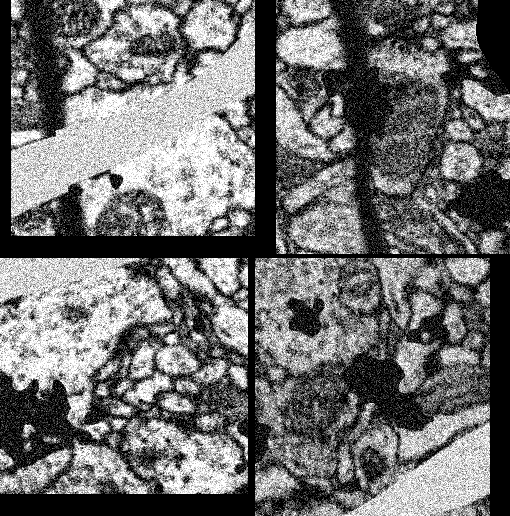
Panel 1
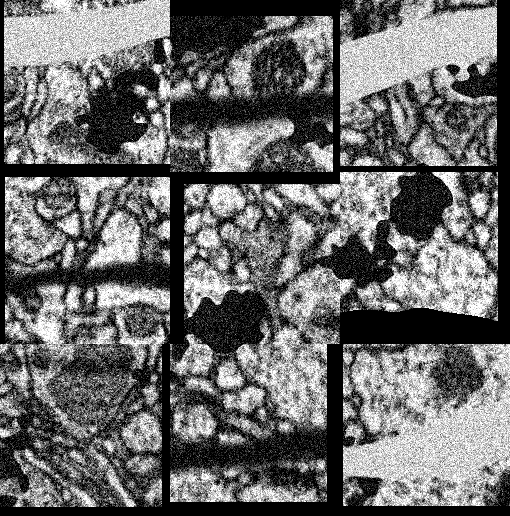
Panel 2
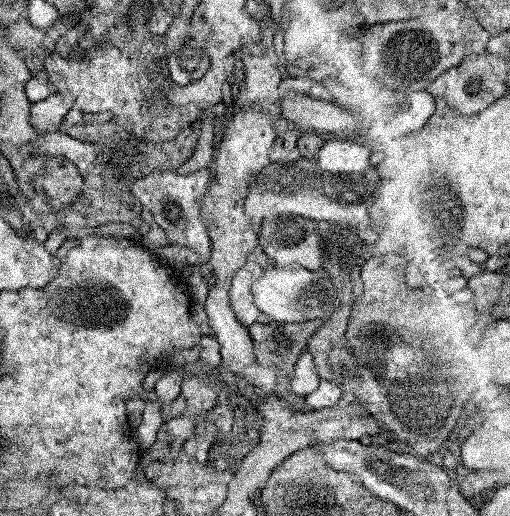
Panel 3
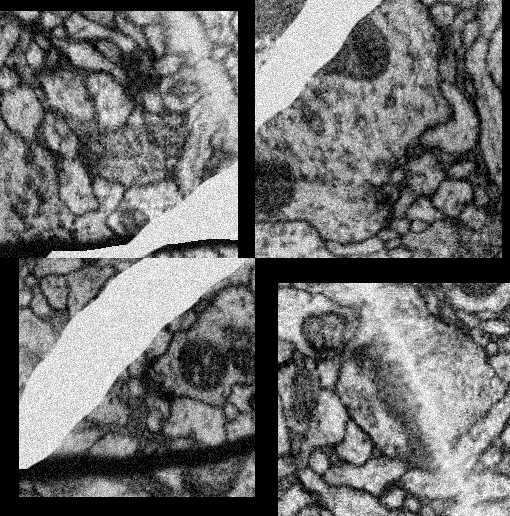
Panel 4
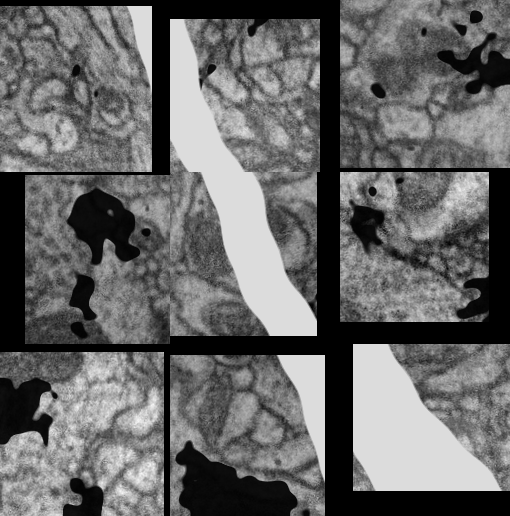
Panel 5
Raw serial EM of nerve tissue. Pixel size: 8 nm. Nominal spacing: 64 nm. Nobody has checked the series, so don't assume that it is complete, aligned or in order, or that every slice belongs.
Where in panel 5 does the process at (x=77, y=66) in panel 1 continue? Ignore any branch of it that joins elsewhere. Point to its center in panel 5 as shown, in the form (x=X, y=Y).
(x=399, y=122)

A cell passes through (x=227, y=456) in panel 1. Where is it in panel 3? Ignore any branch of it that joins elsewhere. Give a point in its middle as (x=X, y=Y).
(x=199, y=492)

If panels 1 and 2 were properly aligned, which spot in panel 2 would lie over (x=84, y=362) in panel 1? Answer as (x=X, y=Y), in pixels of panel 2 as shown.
(x=470, y=495)

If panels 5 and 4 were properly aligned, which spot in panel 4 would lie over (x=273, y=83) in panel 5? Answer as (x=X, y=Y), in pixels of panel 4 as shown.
(x=61, y=290)

